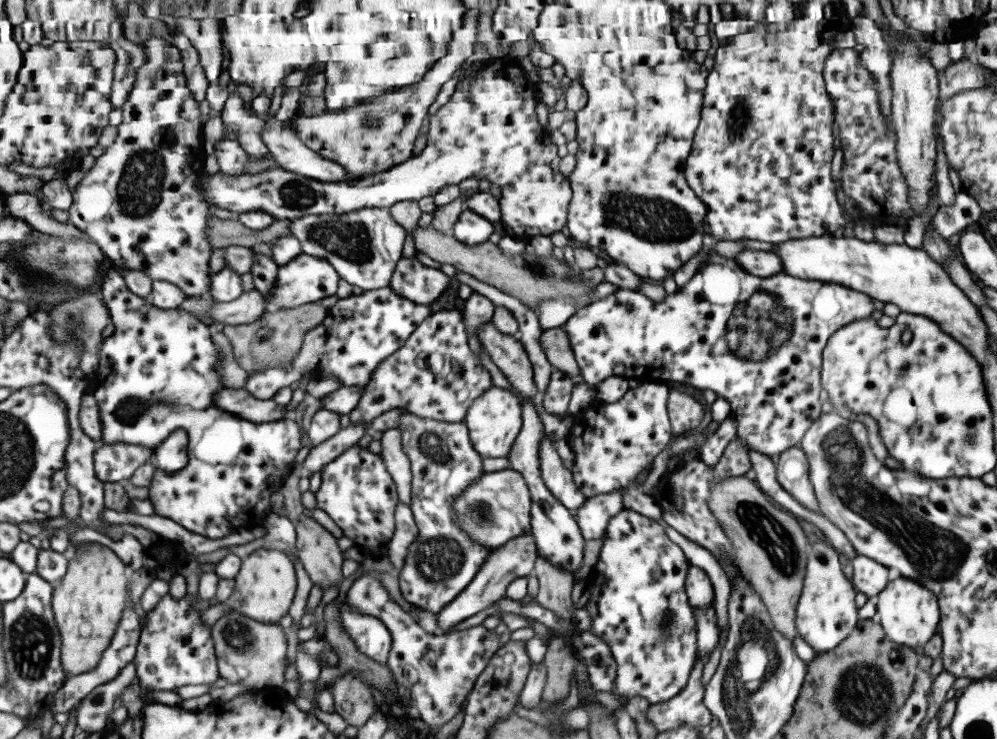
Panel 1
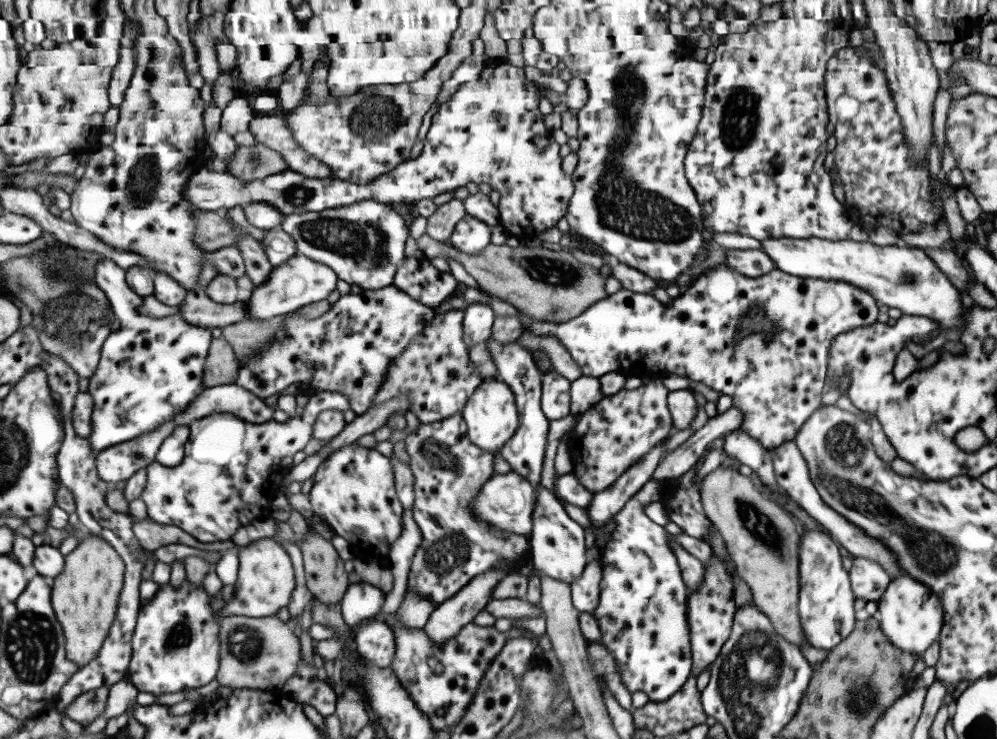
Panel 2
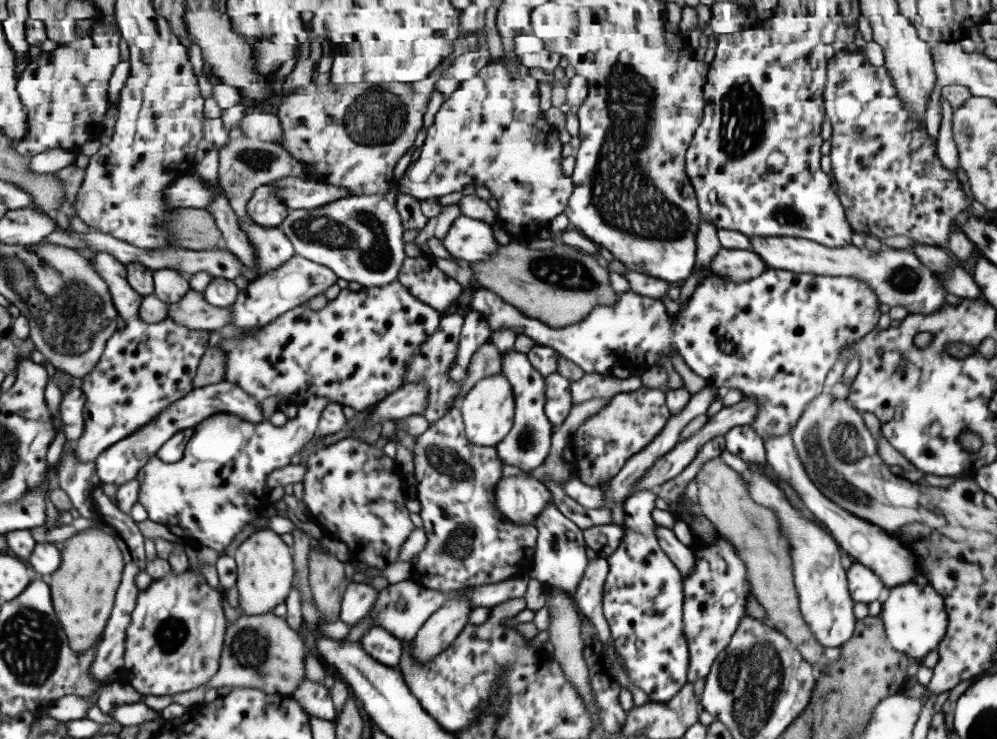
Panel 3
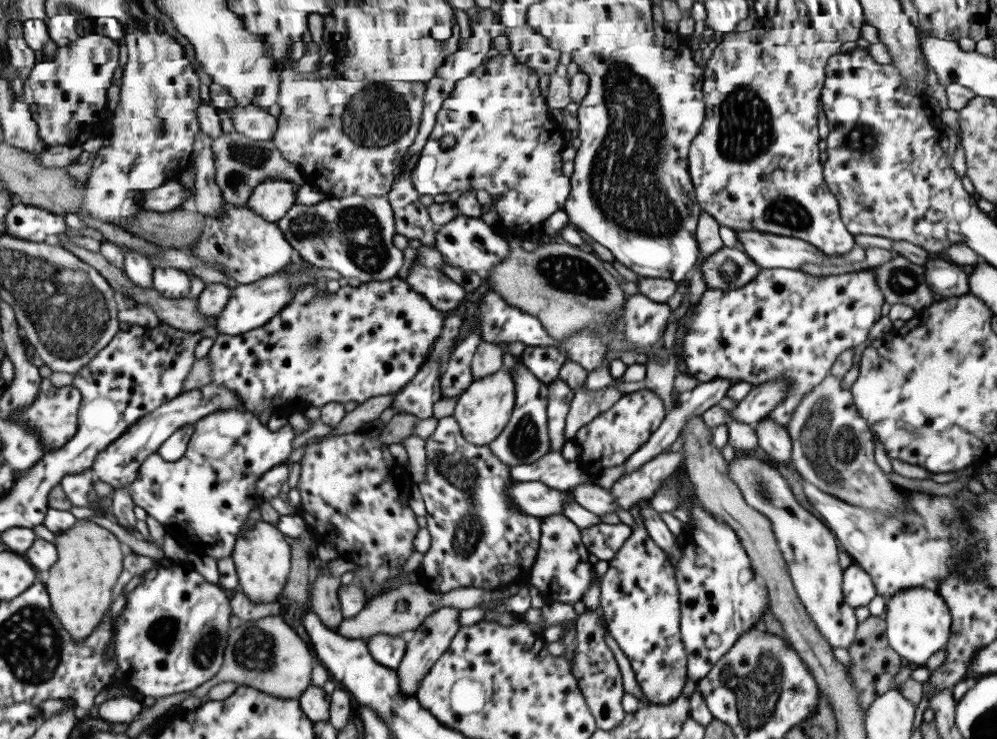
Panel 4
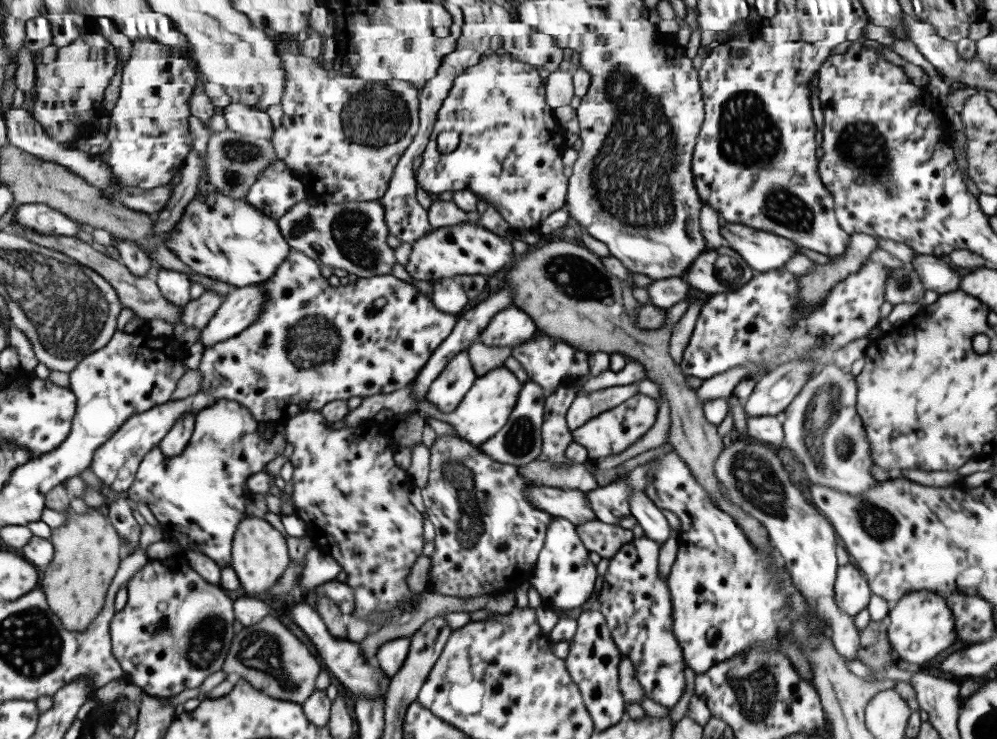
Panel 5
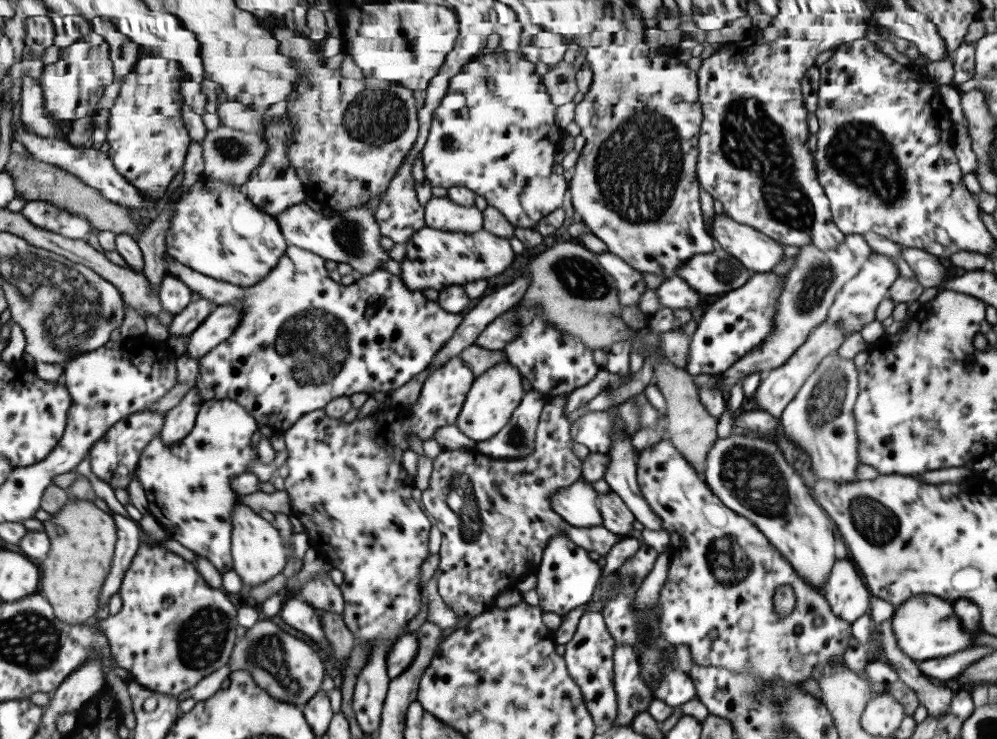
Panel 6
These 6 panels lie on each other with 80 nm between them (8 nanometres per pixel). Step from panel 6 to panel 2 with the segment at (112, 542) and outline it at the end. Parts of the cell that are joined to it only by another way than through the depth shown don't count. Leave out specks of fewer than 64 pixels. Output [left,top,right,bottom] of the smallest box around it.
[52,534,126,668]

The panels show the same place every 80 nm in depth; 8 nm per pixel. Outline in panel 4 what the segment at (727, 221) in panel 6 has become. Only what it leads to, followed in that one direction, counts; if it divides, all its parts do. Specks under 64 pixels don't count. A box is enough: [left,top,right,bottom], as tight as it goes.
[736,230,829,270]

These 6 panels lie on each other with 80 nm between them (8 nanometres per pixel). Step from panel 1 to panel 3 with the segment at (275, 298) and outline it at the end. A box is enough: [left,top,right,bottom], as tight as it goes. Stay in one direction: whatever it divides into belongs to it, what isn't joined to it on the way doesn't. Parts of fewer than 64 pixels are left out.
[230,255,337,328]

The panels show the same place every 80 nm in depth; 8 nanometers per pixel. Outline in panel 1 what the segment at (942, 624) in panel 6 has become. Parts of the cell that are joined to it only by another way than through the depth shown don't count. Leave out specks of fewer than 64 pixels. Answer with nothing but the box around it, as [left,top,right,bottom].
[876,577,939,650]

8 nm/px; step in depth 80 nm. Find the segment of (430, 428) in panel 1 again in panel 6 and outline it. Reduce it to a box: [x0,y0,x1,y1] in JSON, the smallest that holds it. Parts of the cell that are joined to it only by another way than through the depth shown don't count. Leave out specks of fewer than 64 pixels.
[421,396,629,620]

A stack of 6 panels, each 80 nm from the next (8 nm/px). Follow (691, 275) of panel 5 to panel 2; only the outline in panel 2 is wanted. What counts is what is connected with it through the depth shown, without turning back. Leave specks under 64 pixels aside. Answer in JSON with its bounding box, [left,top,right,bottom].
[725,249,775,278]

